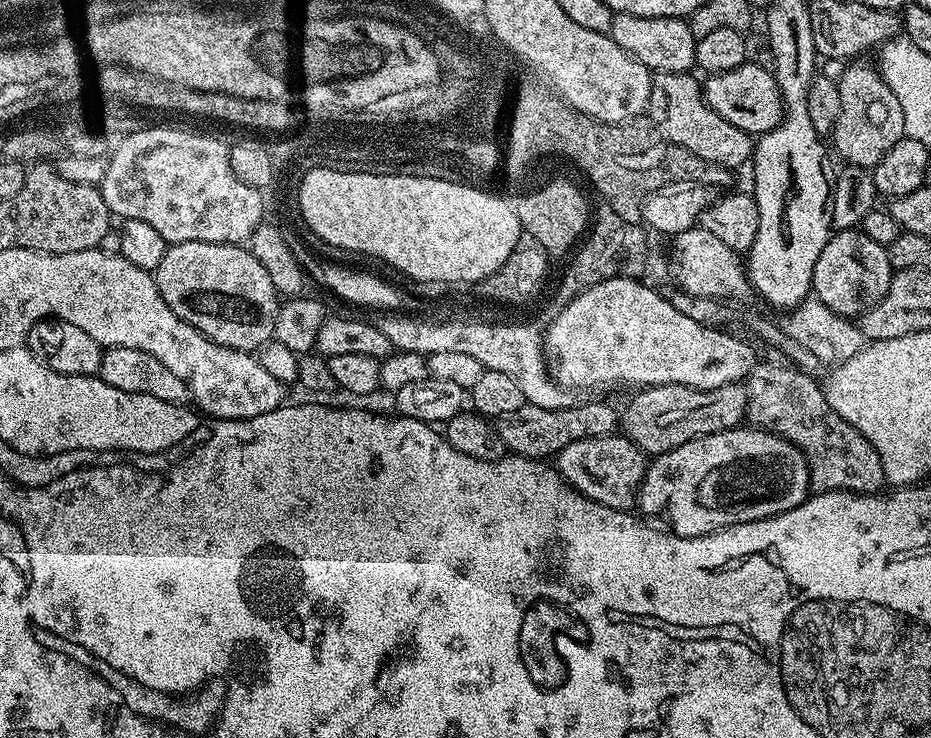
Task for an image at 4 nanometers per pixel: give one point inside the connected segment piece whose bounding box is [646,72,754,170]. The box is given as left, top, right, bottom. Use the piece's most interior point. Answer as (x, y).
(677, 108)

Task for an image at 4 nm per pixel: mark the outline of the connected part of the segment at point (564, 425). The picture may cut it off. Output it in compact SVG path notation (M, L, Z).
M588 400L585 404L577 403L571 408L554 408L546 410L546 406L534 406L525 403L510 414L495 417L494 423L502 438L505 449L518 456L529 456L532 460L543 461L555 457L570 442L578 442L582 438L598 438L610 436L618 428L618 412L600 400Z

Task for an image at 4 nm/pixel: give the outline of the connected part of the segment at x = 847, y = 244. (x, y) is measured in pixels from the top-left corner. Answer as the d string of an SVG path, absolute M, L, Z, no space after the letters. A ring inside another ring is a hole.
M836 230L828 237L826 246L822 246L818 262L814 262L812 292L834 314L859 318L883 298L893 275L885 245L874 242L862 230Z

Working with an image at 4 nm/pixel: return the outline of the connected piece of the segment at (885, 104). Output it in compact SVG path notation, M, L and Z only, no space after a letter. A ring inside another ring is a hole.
M864 62L849 63L838 77L842 114L832 131L831 139L836 140L841 161L871 170L880 161L882 154L886 154L886 150L890 150L890 146L894 146L894 142L905 135L904 119L902 106L898 106L898 98L884 77L873 65L871 68L868 64L860 63Z

